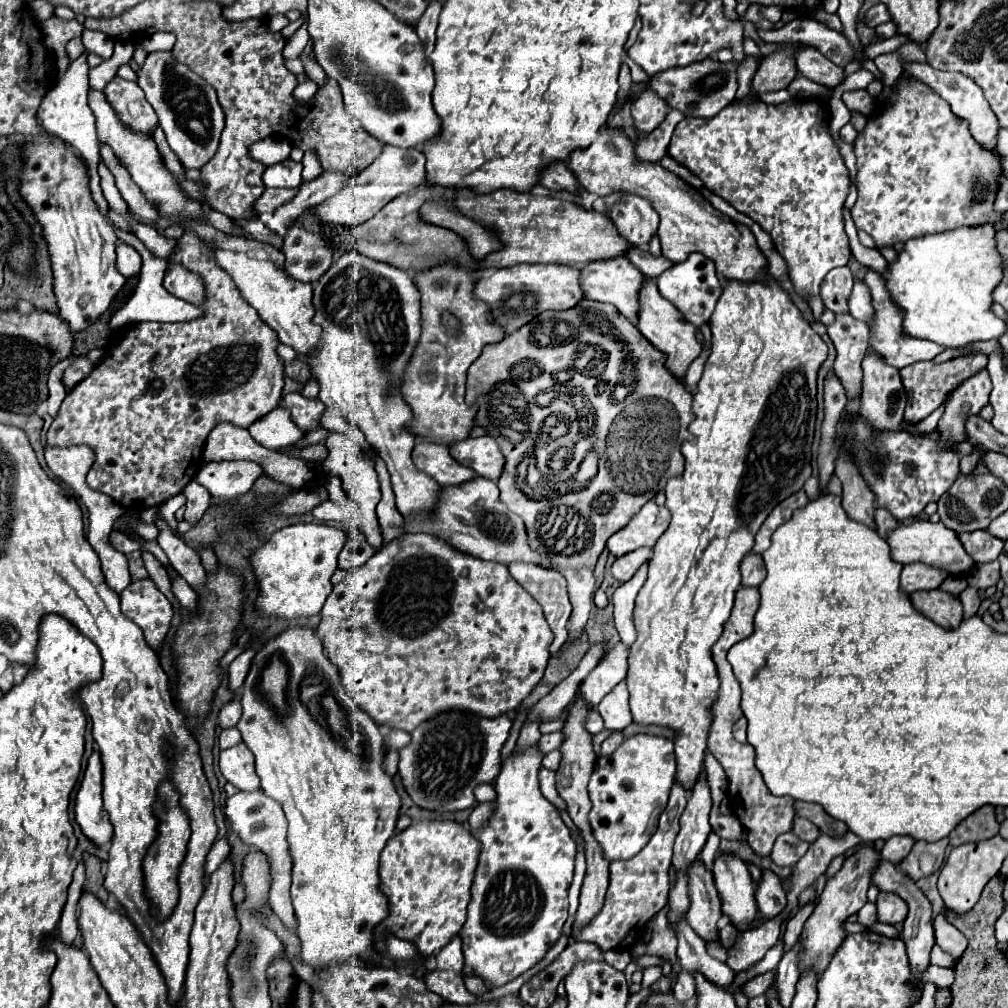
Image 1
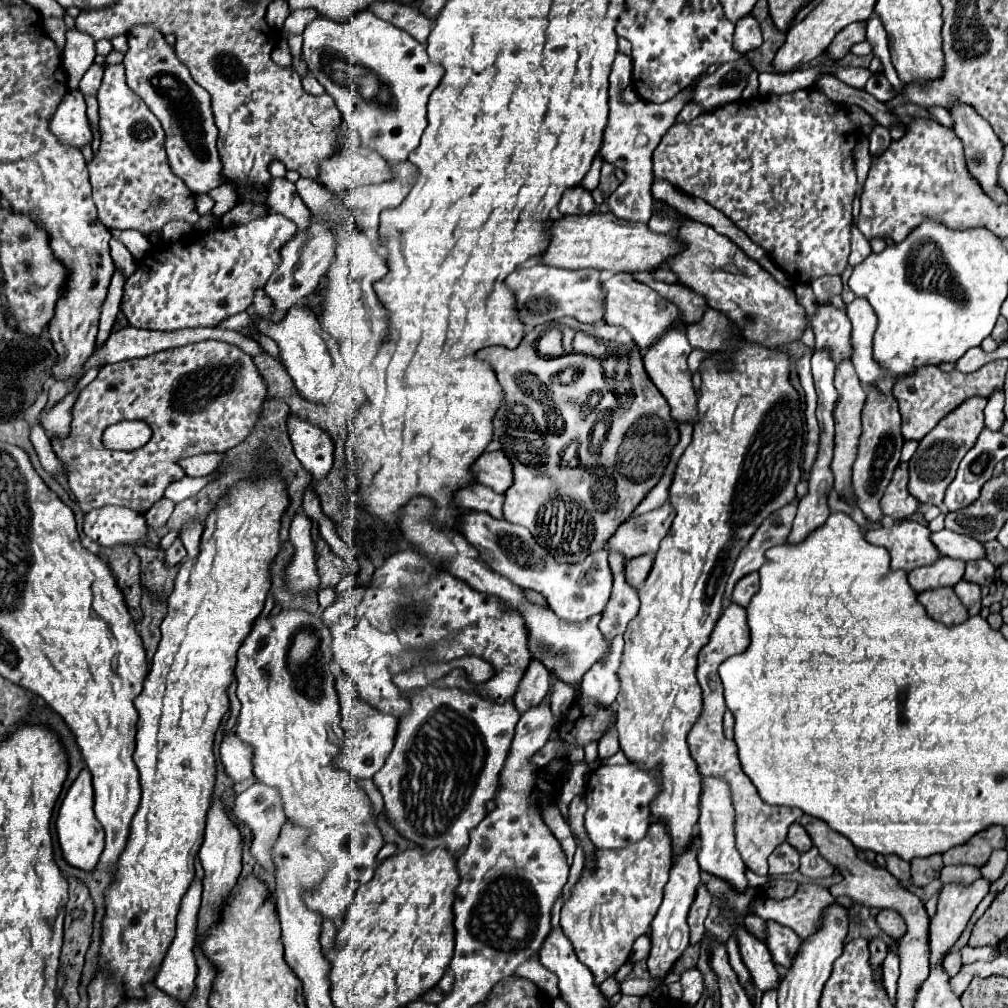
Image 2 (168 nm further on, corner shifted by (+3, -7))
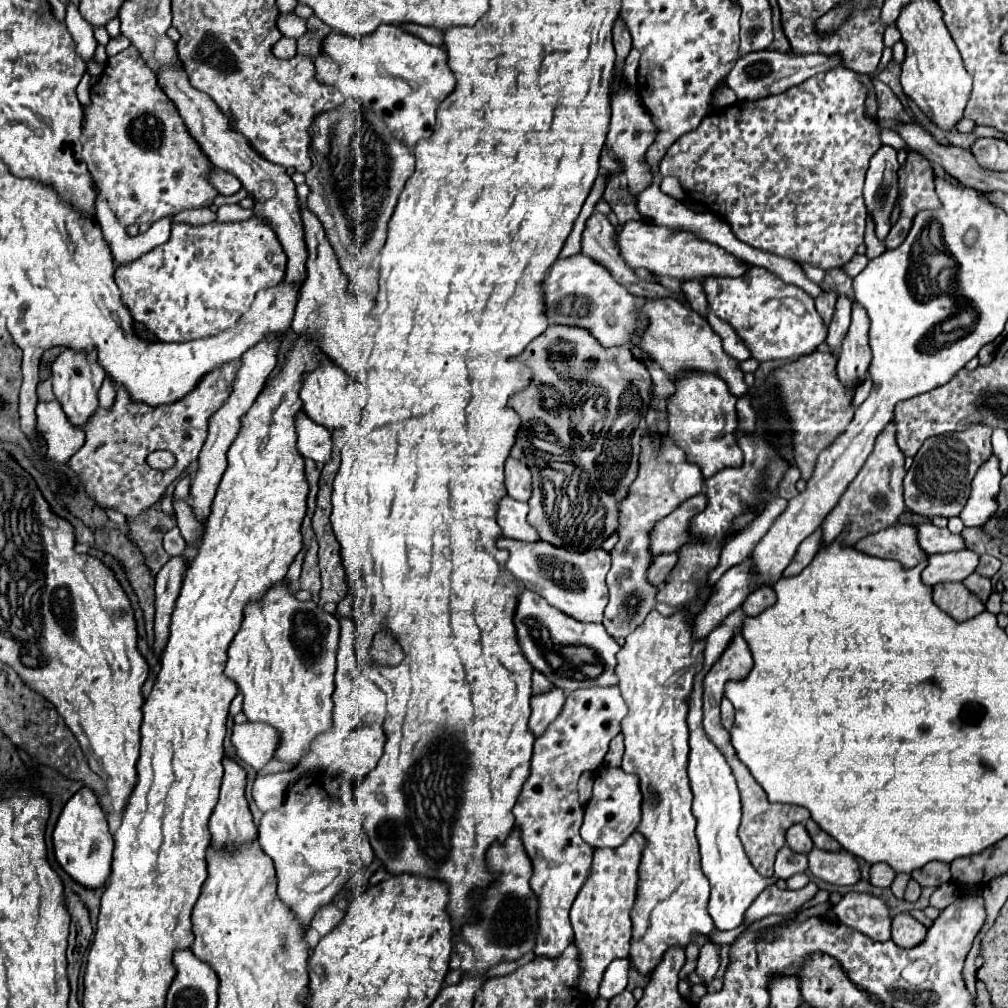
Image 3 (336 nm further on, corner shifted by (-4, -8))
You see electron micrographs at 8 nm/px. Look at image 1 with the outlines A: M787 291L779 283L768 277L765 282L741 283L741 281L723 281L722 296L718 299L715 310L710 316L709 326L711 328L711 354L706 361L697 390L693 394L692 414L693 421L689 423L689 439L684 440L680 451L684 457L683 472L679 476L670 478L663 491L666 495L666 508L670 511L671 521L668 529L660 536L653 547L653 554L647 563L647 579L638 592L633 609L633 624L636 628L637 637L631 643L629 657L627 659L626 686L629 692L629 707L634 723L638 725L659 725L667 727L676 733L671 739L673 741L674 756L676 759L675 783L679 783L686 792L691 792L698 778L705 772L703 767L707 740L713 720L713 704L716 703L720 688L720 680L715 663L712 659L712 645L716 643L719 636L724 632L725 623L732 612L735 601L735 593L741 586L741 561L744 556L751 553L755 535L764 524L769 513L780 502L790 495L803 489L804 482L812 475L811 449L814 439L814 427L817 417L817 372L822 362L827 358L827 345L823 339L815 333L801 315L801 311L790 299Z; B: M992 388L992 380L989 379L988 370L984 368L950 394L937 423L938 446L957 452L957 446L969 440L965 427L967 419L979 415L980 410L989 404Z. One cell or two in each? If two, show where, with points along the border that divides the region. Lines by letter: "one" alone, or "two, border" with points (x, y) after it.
A: one
B: one

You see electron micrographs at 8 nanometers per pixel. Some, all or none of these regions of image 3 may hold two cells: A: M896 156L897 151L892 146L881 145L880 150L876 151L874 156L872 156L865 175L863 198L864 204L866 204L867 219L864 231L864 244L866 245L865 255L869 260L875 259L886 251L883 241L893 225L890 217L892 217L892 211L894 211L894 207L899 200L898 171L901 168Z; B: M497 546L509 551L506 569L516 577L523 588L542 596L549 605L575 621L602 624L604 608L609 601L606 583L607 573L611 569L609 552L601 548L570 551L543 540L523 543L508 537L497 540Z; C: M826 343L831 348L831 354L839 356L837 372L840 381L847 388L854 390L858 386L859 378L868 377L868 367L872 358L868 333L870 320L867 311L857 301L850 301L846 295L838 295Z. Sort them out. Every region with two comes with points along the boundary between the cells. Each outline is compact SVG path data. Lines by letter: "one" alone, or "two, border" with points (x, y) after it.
A: two, border (867, 215), (873, 222), (875, 235), (882, 242)
B: one
C: two, border (852, 303), (849, 326), (841, 340), (839, 355)

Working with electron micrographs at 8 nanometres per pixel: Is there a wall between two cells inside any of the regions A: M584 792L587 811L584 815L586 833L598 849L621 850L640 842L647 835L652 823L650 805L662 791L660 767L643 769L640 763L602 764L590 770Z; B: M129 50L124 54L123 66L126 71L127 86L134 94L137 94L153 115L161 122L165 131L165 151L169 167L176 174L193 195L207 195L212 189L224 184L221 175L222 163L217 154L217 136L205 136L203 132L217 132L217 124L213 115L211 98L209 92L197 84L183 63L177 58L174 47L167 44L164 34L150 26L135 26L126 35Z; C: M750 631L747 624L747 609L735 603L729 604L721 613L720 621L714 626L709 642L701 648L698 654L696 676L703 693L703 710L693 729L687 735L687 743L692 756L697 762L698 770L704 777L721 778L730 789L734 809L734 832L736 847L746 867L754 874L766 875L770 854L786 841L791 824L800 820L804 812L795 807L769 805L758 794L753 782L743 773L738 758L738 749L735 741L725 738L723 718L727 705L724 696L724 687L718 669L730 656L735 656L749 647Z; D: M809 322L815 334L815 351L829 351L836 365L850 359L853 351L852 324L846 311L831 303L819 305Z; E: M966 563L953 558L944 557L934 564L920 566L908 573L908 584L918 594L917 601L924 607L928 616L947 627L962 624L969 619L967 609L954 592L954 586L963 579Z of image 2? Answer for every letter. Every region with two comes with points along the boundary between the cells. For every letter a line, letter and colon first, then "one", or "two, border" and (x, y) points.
A: one
B: one
C: one
D: one
E: two, border (953, 587), (931, 588), (922, 591), (918, 595)

